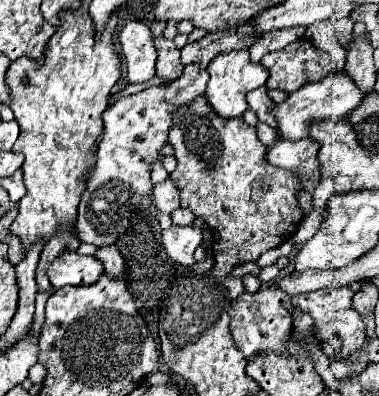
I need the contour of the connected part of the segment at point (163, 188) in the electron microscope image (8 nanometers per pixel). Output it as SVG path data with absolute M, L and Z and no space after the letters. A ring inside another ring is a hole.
M171 178L155 184L153 194L155 194L155 204L157 204L159 212L171 214L173 210L177 210L181 206L181 202L179 202L179 190L175 188L175 184L173 184Z

